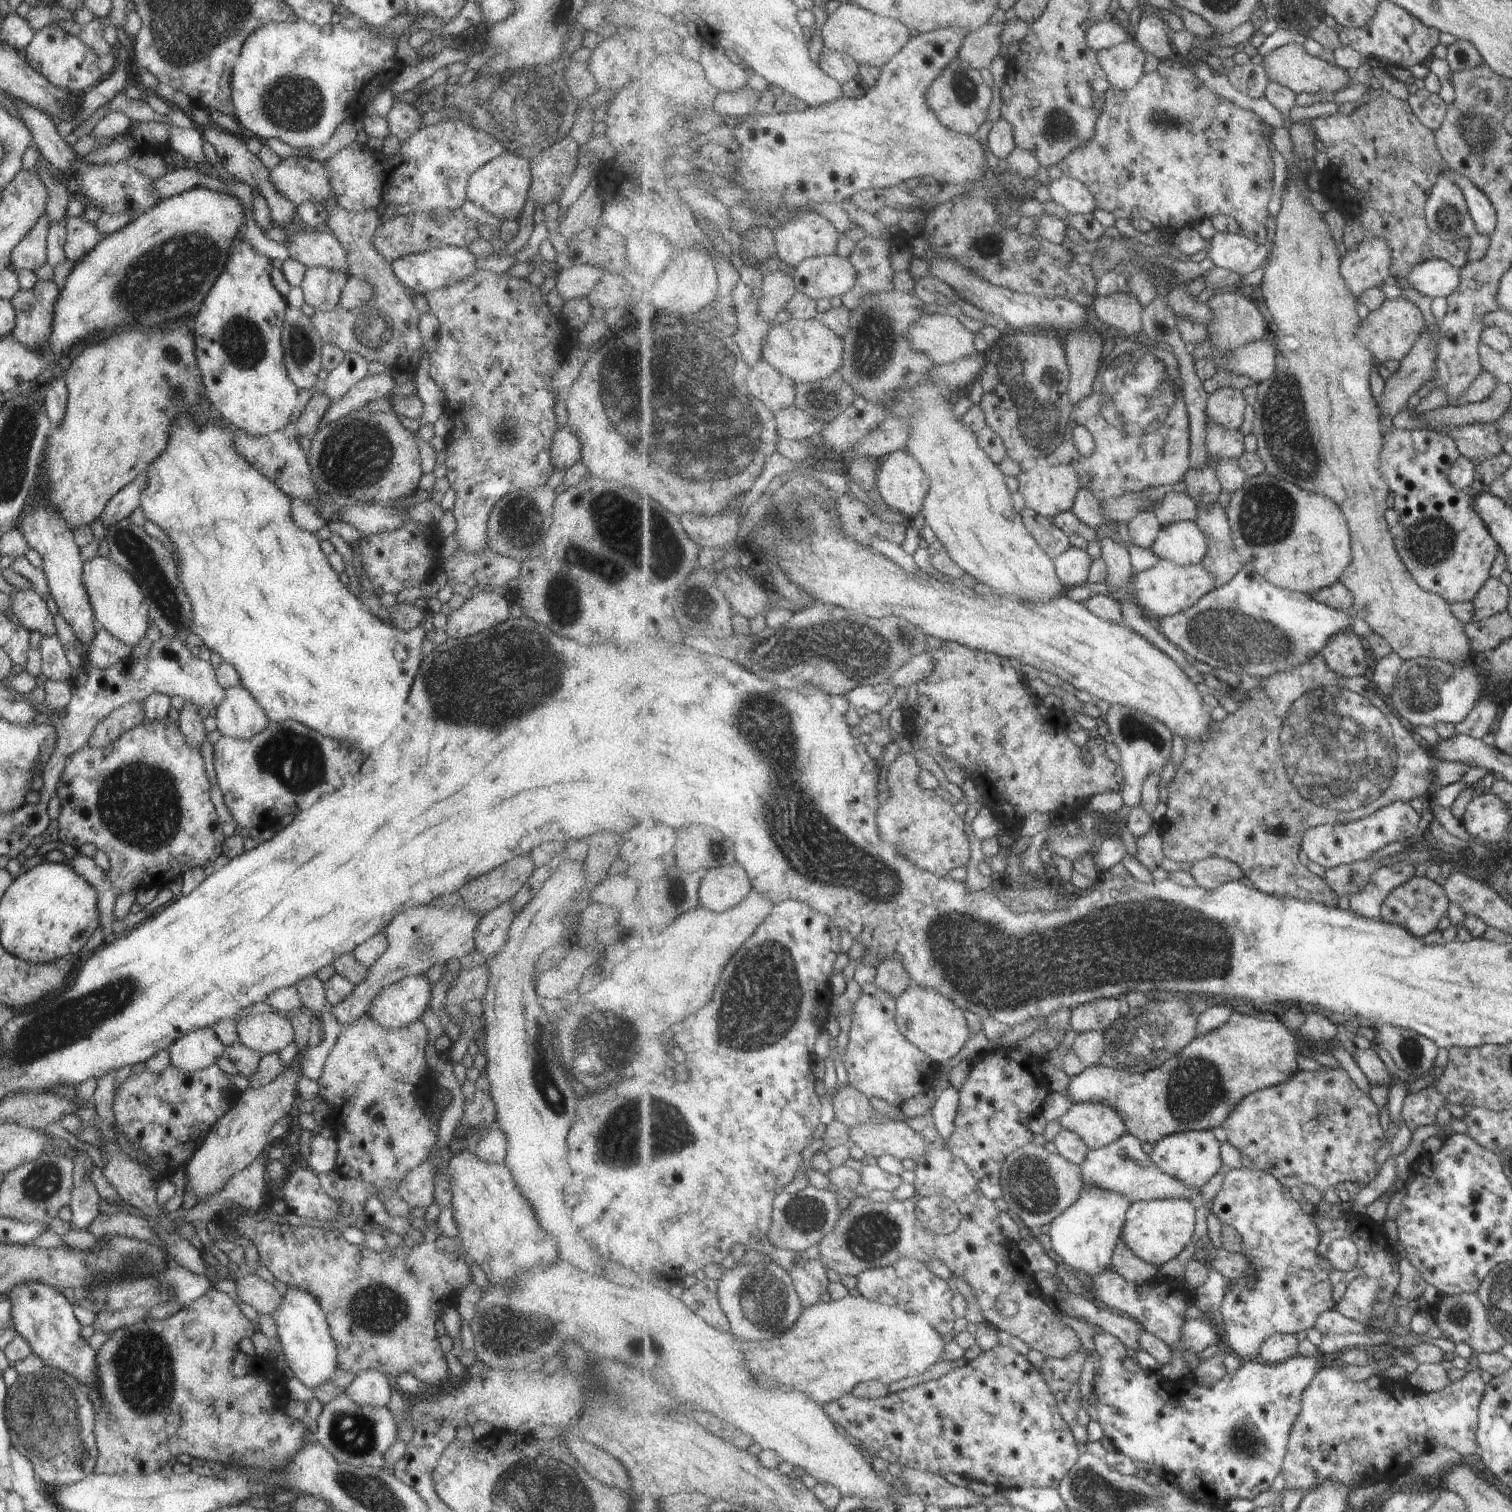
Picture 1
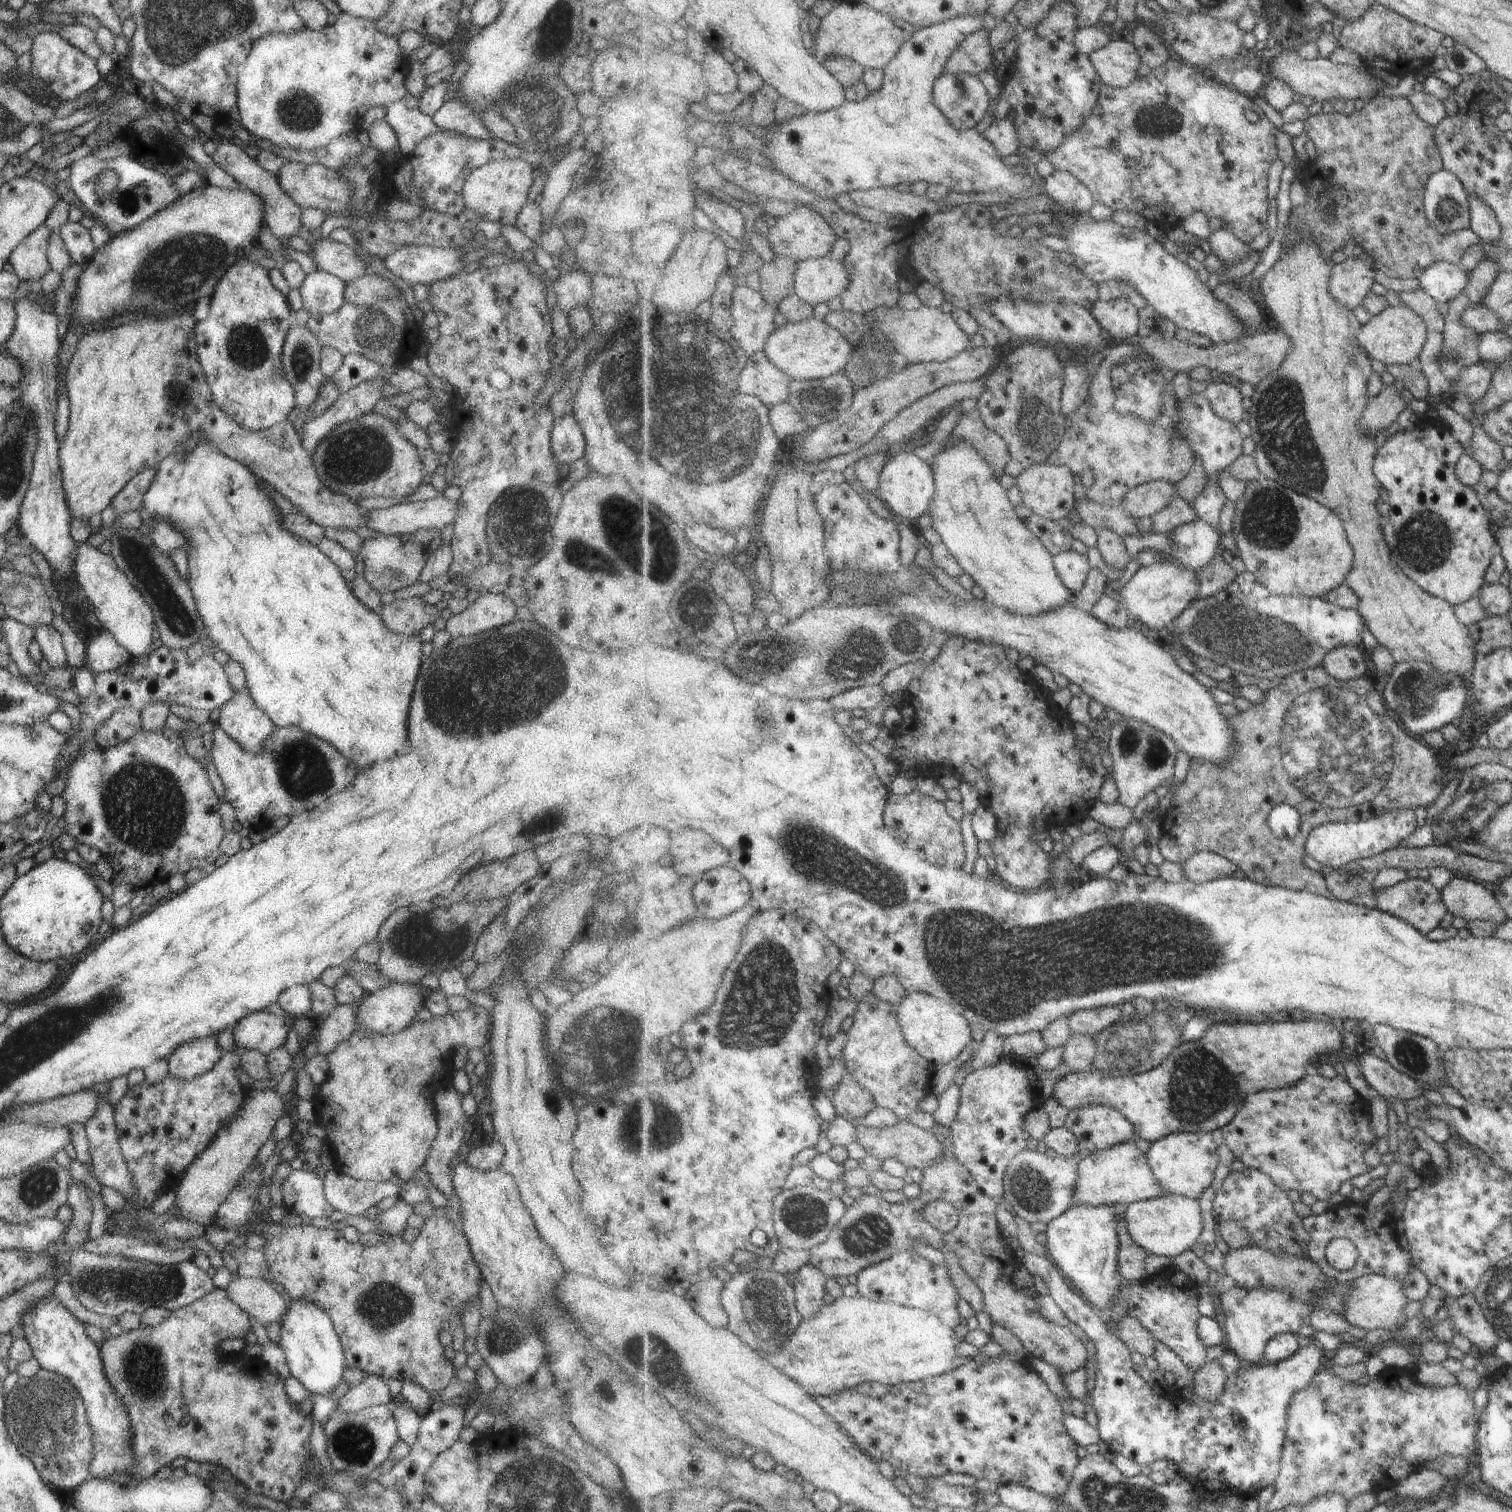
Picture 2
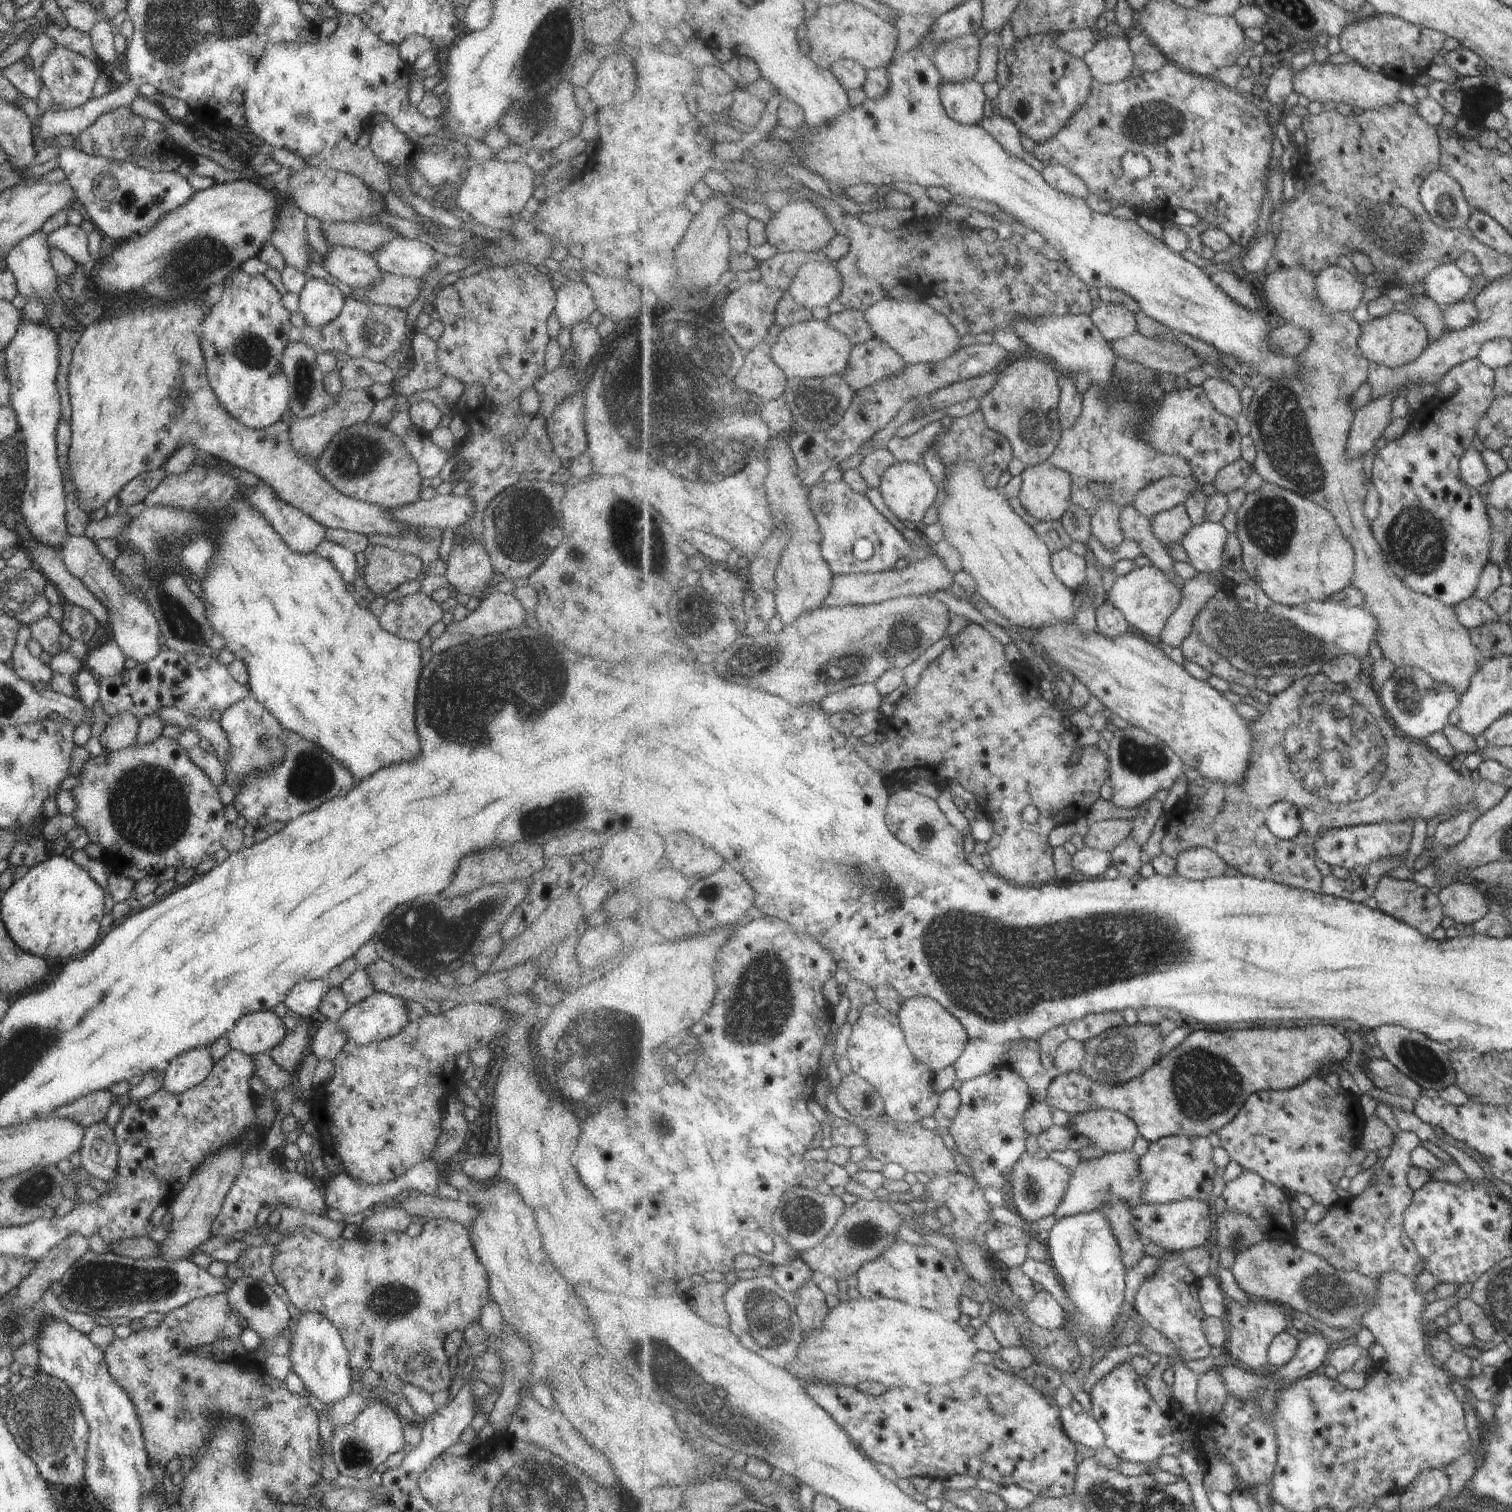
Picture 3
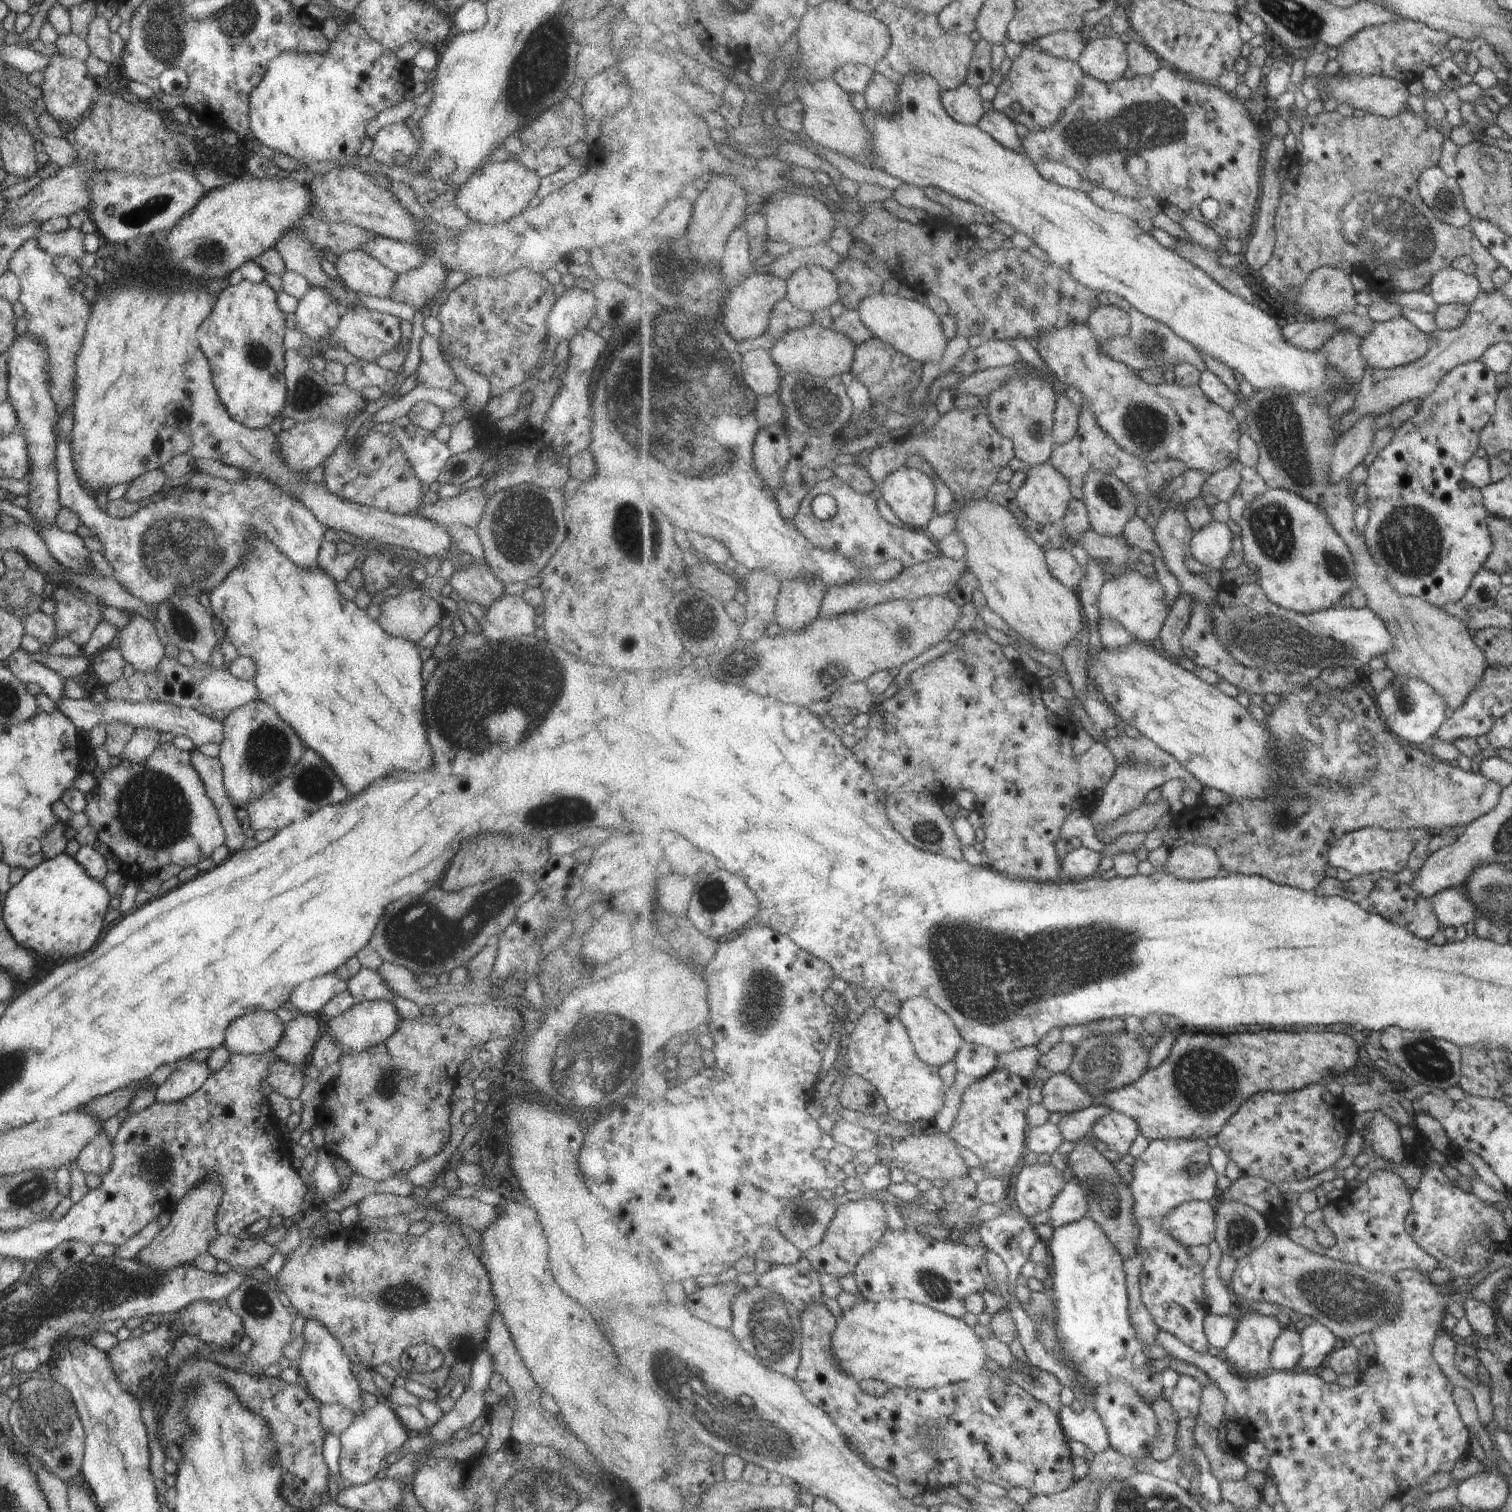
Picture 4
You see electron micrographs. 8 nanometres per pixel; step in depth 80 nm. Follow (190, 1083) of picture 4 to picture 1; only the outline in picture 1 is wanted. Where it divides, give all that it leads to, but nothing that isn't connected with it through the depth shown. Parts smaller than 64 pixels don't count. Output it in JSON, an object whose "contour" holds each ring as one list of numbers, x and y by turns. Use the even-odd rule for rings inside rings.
{"contour":[[212,1027,192,1030,173,1042,169,1048,171,1065,182,1072,206,1069,225,1056,225,1046]]}

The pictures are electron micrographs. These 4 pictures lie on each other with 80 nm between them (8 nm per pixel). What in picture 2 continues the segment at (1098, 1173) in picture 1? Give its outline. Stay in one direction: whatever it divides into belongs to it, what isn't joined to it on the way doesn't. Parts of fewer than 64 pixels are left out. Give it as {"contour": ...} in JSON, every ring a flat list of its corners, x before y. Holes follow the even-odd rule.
{"contour":[[1136,1140,1102,1151,1095,1151,1080,1161,1080,1178,1076,1186,1075,1206,1121,1206,1127,1207,1139,1201,1162,1197,1164,1186,1156,1178,1147,1154,1140,1150]]}

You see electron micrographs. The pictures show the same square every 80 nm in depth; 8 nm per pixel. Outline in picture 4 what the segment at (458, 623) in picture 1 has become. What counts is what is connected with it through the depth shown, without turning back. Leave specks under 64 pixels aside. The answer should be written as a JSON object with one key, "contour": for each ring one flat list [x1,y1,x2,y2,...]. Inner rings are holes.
{"contour":[[504,593,478,620,479,632,490,641,498,642,532,634,540,622,534,609,522,596]]}

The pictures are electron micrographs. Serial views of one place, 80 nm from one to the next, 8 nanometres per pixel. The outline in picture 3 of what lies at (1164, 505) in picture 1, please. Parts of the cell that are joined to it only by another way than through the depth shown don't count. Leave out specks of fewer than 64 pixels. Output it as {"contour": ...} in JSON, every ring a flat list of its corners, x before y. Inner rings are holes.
{"contour":[[1182,503,1172,510,1155,515,1153,525,1156,534,1166,545,1174,544,1174,542,1183,544,1183,540,1186,539,1187,534,1193,530,1196,524,1191,517,1187,504]]}

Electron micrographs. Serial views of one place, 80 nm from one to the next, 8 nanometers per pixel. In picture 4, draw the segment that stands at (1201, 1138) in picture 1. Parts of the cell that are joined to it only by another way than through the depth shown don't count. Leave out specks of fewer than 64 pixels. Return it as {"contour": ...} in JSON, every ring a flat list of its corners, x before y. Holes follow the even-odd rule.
{"contour":[[1158,1139,1155,1141,1151,1141,1149,1147,1145,1150,1145,1152,1141,1155,1139,1159,1137,1159,1137,1164,1134,1166,1135,1171,1135,1181,1132,1184,1133,1193,1135,1194,1135,1215,1137,1216,1137,1221,1141,1224,1143,1228,1143,1236,1141,1237,1141,1247,1139,1248,1139,1254,1144,1259,1143,1271,1140,1275,1140,1295,1142,1302,1145,1304,1147,1310,1151,1314,1155,1324,1162,1331,1168,1331,1169,1333,1174,1334,1183,1340,1188,1346,1191,1346,1194,1350,1197,1350,1199,1353,1208,1354,1210,1352,1210,1346,1212,1346,1212,1342,1207,1335,1207,1327,1205,1324,1205,1320,1208,1318,1210,1313,1209,1306,1205,1303,1207,1299,1206,1296,1206,1288,1205,1288,1205,1270,1207,1267,1204,1267,1198,1260,1193,1257,1192,1252,1190,1252,1189,1248,1179,1240,1176,1240,1175,1237,1171,1236,1171,1233,1167,1230,1165,1226,1165,1222,1169,1217,1169,1214,1181,1204,1184,1204,1188,1201,1209,1201,1214,1197,1220,1197,1221,1193,1218,1190,1218,1174,1216,1174,1216,1170,1214,1170,1214,1166,1212,1166,1212,1158,1210,1158,1210,1153,1212,1152,1212,1147,1206,1141,1206,1139]]}

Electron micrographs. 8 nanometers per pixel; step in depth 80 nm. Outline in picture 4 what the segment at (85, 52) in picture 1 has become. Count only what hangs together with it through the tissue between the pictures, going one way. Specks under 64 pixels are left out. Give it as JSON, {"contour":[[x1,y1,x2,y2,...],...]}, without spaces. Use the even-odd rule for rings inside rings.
{"contour":[[56,53,48,67,43,70,44,82,41,85,47,112,60,124,64,135,71,131,71,124,92,104,96,97,96,81,88,71,85,61,76,57,65,57]]}

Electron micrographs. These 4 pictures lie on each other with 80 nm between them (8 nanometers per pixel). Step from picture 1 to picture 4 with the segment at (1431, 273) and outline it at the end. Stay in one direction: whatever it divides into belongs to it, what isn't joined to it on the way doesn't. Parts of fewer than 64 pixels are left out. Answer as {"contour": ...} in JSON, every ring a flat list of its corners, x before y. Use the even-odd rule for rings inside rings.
{"contour":[[1446,267,1435,272,1429,292,1438,305,1468,305,1482,292,1480,279,1475,275,1460,272,1460,269]]}

